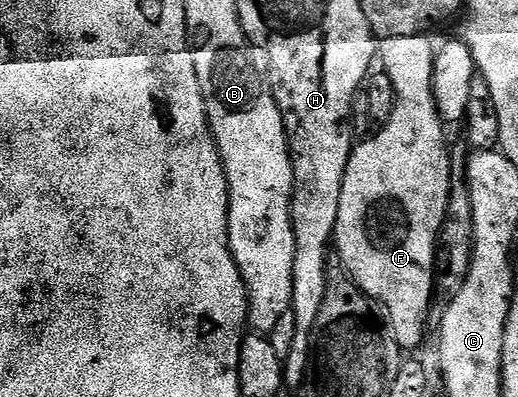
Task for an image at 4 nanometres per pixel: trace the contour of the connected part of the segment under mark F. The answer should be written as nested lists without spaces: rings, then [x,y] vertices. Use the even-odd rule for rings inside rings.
[[[414,34],[413,36],[397,36],[396,38],[385,38],[378,43],[377,54],[383,58],[382,73],[389,76],[389,80],[395,89],[395,110],[391,113],[388,122],[382,123],[379,135],[368,137],[366,140],[354,147],[351,159],[347,165],[347,171],[341,184],[341,204],[337,208],[337,224],[335,225],[335,237],[333,239],[334,249],[339,249],[338,261],[344,270],[350,274],[351,279],[363,290],[363,293],[371,299],[372,303],[381,305],[387,309],[386,325],[395,337],[395,343],[404,351],[415,350],[423,342],[423,337],[429,331],[429,319],[431,316],[431,296],[435,293],[435,275],[437,273],[437,243],[441,224],[445,220],[445,208],[449,204],[449,192],[451,191],[451,155],[449,153],[449,142],[443,139],[444,123],[441,121],[435,107],[435,98],[432,91],[432,78],[434,76],[434,62],[436,51],[431,48],[430,37]]]

